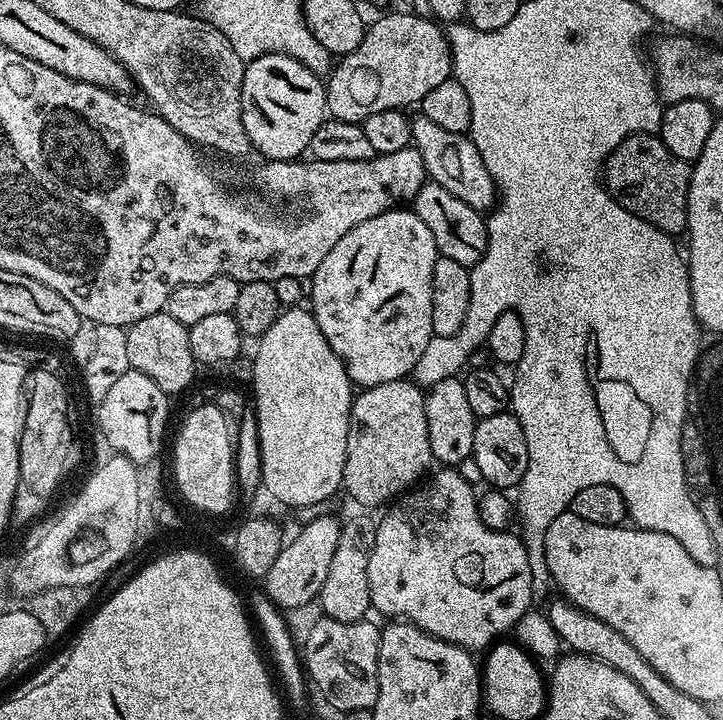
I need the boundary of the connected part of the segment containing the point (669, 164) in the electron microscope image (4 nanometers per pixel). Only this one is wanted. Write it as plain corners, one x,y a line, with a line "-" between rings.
651,132
627,136
602,165
602,183
618,206
673,238
683,237
688,230
688,191
692,176
689,161
674,158
659,135

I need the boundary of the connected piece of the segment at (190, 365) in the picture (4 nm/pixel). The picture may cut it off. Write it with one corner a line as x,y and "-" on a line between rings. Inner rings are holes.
166,310
138,318
138,322
129,324
124,333
127,367
133,372
146,374
146,378
150,378
164,392
175,394
186,391
198,371
196,359
190,350
188,329
189,325
178,322
178,318

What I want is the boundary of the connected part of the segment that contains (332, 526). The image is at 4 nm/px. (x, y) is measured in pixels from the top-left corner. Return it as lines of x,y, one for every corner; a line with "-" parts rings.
316,516
289,544
287,541
281,547
278,558
274,558
274,566
262,577
263,591
280,609
304,608
319,597
322,582
326,582
326,574
330,574
334,550
338,550
340,525
341,521
332,516

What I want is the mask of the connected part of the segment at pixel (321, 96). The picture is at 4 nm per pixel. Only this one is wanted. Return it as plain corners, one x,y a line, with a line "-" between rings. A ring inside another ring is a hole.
268,53
265,56
258,57
246,64
244,77
242,78
242,126
246,126
248,141
252,143
253,149
261,152
264,158
268,160
294,160
303,157
311,149
314,134
319,130
321,124
326,119
326,88
322,83
321,77
317,73
311,72
300,60
295,60
289,56
283,56
282,53

